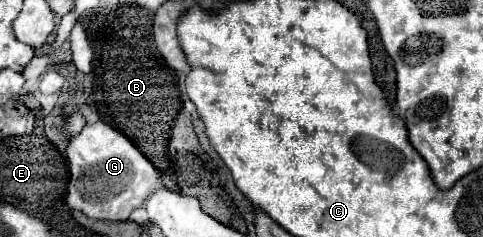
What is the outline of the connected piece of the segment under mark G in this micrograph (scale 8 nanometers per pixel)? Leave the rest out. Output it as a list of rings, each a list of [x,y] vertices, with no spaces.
[[[98,119],[72,135],[66,145],[70,181],[66,203],[70,209],[82,211],[90,219],[128,221],[136,207],[160,187],[158,170],[124,137],[120,131]]]

